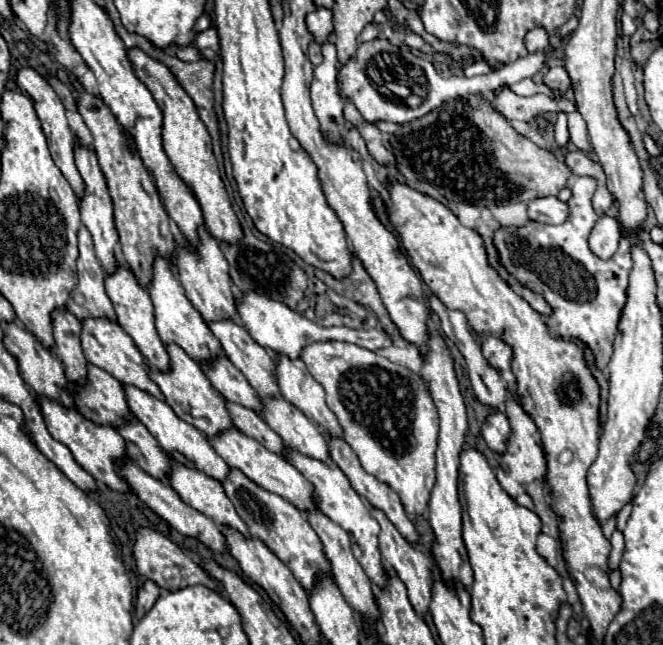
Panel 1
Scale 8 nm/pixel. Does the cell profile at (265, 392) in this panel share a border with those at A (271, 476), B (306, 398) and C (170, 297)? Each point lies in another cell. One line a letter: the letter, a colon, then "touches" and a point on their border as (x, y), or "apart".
A: apart
B: touches (274, 373)
C: touches (216, 338)

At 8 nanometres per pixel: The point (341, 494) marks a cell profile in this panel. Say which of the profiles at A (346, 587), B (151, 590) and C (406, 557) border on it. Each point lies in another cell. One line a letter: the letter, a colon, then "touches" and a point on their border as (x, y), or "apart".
A: touches (350, 545)
B: apart
C: touches (377, 537)

